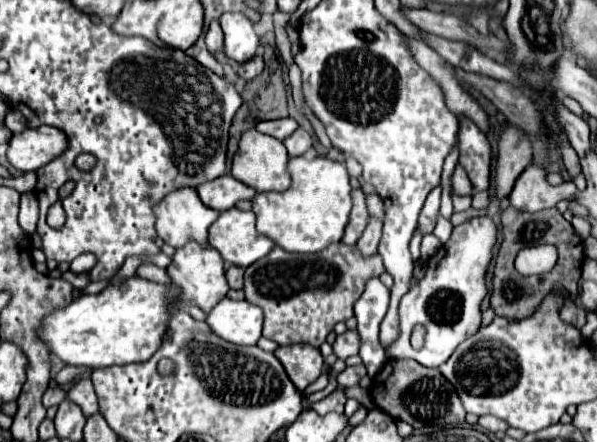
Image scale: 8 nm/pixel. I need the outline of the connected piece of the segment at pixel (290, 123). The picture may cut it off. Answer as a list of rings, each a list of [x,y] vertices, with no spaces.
[[[280,118],[280,120],[266,120],[266,122],[258,122],[256,124],[256,130],[264,132],[264,134],[270,134],[278,140],[284,140],[286,136],[290,136],[294,130],[298,128],[296,120],[292,118]]]

